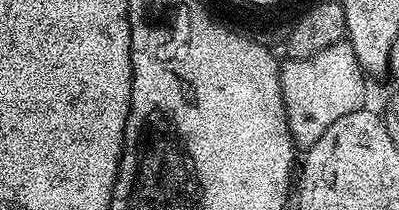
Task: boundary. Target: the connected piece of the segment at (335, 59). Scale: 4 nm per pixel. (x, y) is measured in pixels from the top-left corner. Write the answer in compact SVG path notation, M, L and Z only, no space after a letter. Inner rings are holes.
M348 42L328 46L308 59L285 60L279 70L288 125L299 147L312 147L338 118L358 111L367 103L366 78Z

